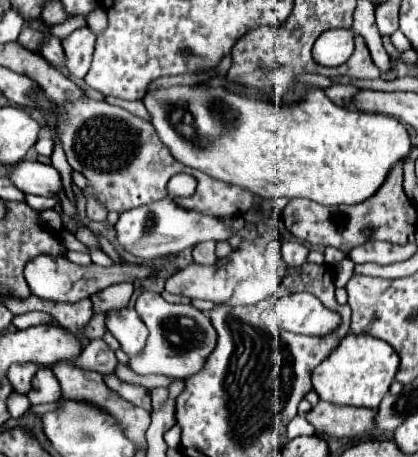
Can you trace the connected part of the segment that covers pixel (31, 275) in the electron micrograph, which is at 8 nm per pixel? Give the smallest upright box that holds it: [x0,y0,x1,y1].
[24,256,152,304]

